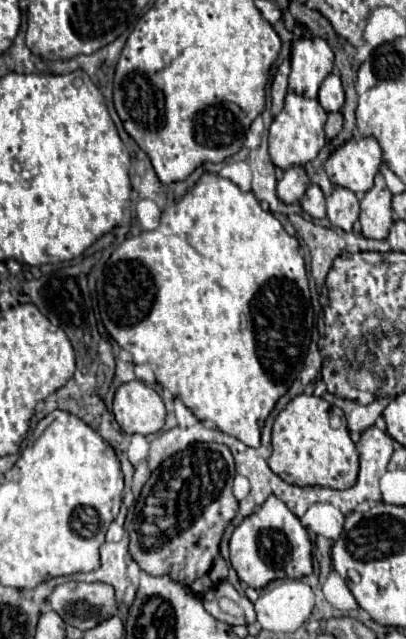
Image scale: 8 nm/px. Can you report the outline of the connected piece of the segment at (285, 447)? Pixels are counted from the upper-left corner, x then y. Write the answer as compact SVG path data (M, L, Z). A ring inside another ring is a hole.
M301 394L291 400L273 424L273 454L269 468L293 486L323 486L347 490L357 482L359 452L349 438L345 414L325 398Z

